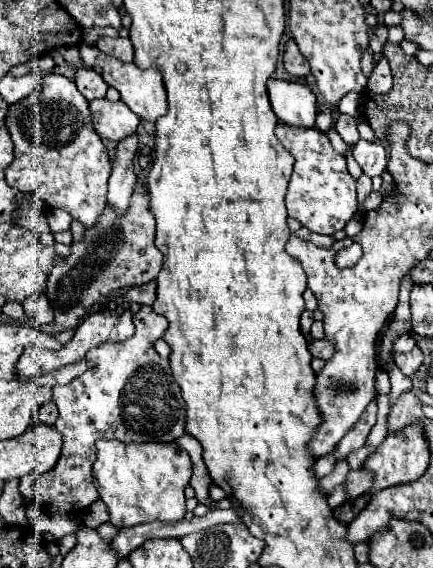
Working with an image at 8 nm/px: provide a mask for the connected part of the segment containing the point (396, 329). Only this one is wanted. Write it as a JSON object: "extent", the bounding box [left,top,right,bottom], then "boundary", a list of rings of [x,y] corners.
{"extent":[380,273,412,365],"boundary":[[[410,273],[404,275],[402,283],[400,283],[400,303],[392,315],[392,319],[388,321],[386,329],[382,331],[382,339],[380,339],[380,363],[384,365],[390,359],[390,349],[392,349],[392,341],[406,333],[410,329],[410,307],[408,307],[408,295],[412,289],[412,277]]]}

